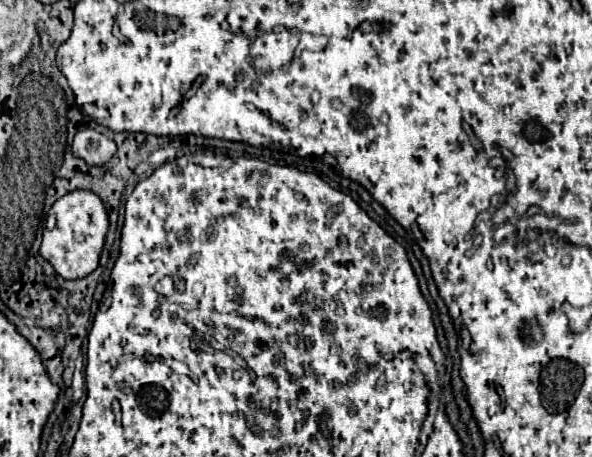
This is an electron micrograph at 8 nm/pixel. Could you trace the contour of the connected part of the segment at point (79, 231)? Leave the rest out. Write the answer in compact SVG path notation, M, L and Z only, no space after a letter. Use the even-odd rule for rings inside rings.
M79 190L59 198L51 210L57 218L57 224L53 230L43 232L43 242L39 250L41 256L51 262L55 272L65 280L77 280L91 274L99 264L99 254L109 228L109 218L103 202L93 192Z

